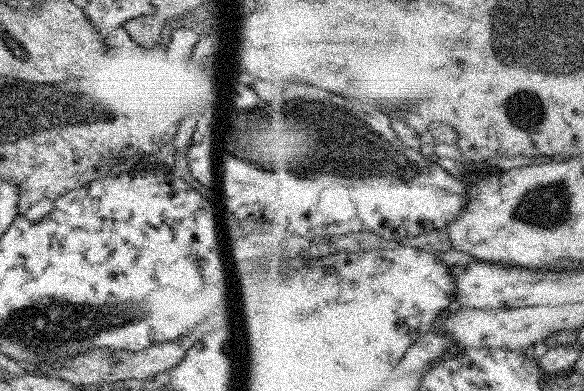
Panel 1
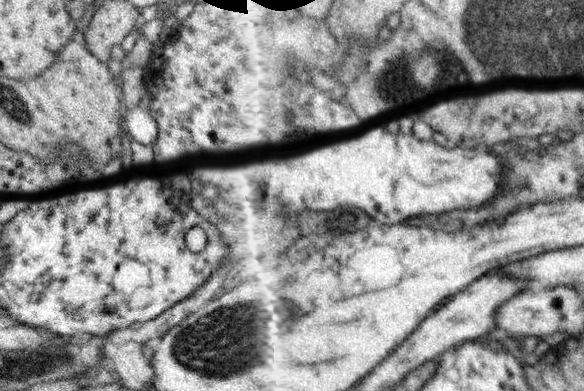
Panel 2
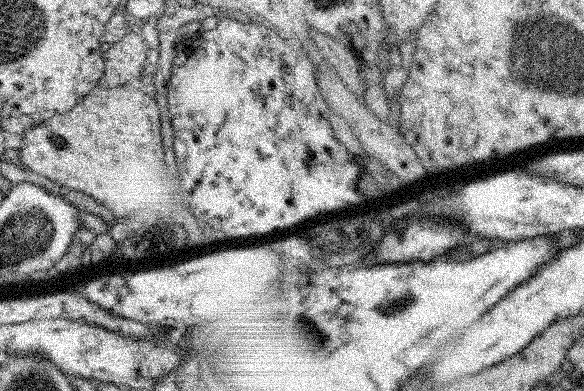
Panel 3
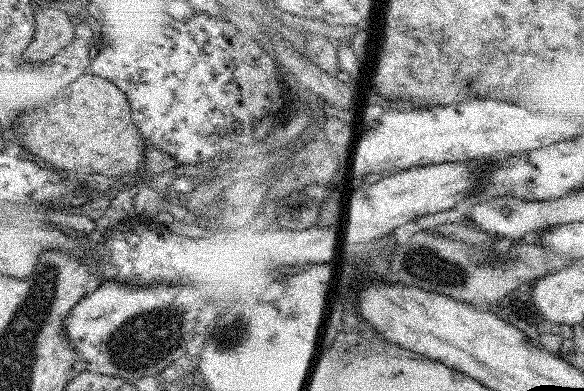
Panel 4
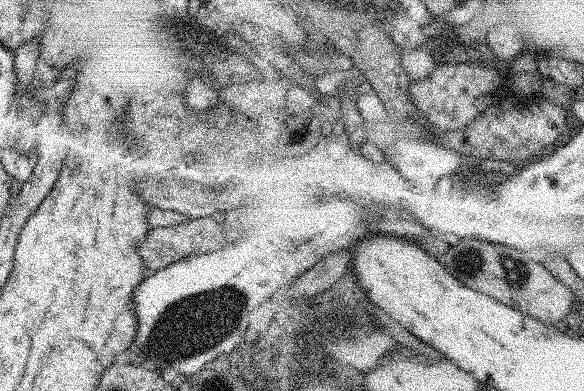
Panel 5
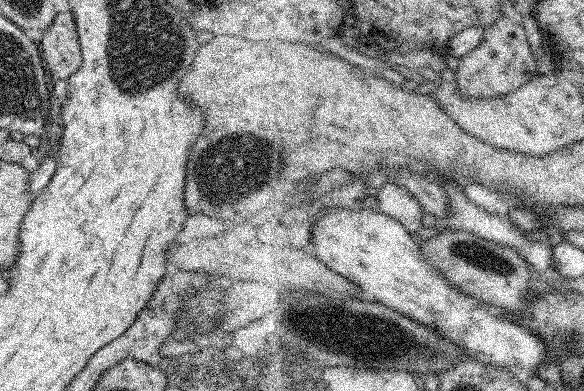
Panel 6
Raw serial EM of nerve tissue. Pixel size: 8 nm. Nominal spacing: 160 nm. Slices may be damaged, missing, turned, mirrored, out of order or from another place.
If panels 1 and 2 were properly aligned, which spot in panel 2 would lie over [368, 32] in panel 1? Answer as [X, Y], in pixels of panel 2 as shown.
[359, 46]

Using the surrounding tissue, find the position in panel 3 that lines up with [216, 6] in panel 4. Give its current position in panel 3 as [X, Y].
[270, 43]

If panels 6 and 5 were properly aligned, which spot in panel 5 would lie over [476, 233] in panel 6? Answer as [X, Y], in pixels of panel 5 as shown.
[485, 233]

